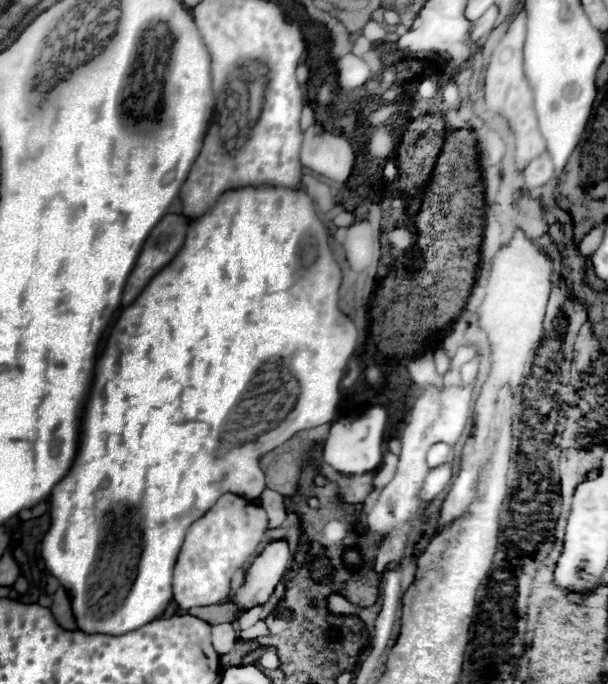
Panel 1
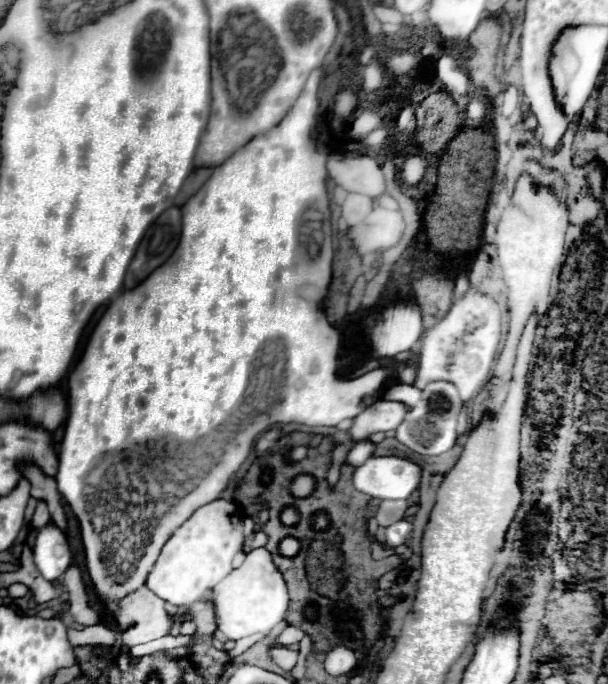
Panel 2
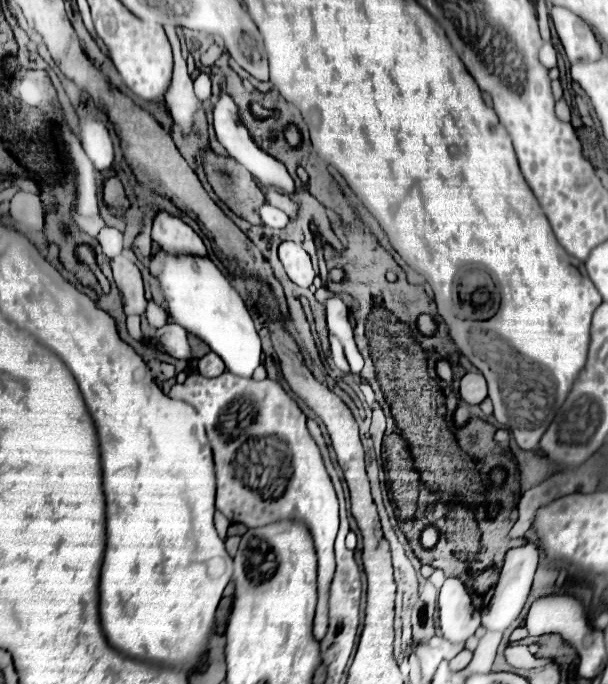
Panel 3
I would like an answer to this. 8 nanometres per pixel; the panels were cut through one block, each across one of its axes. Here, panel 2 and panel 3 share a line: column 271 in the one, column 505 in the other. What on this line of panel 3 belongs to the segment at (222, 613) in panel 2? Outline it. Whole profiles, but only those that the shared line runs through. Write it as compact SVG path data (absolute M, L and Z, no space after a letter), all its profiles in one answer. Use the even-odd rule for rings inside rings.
M526 544L522 548L506 552L504 566L500 570L500 578L498 578L498 584L494 588L494 596L492 596L490 604L482 610L482 624L488 630L504 632L520 616L520 612L526 604L526 598L530 594L530 588L532 588L532 578L534 578L534 572L536 572L536 564L538 564L536 544Z

